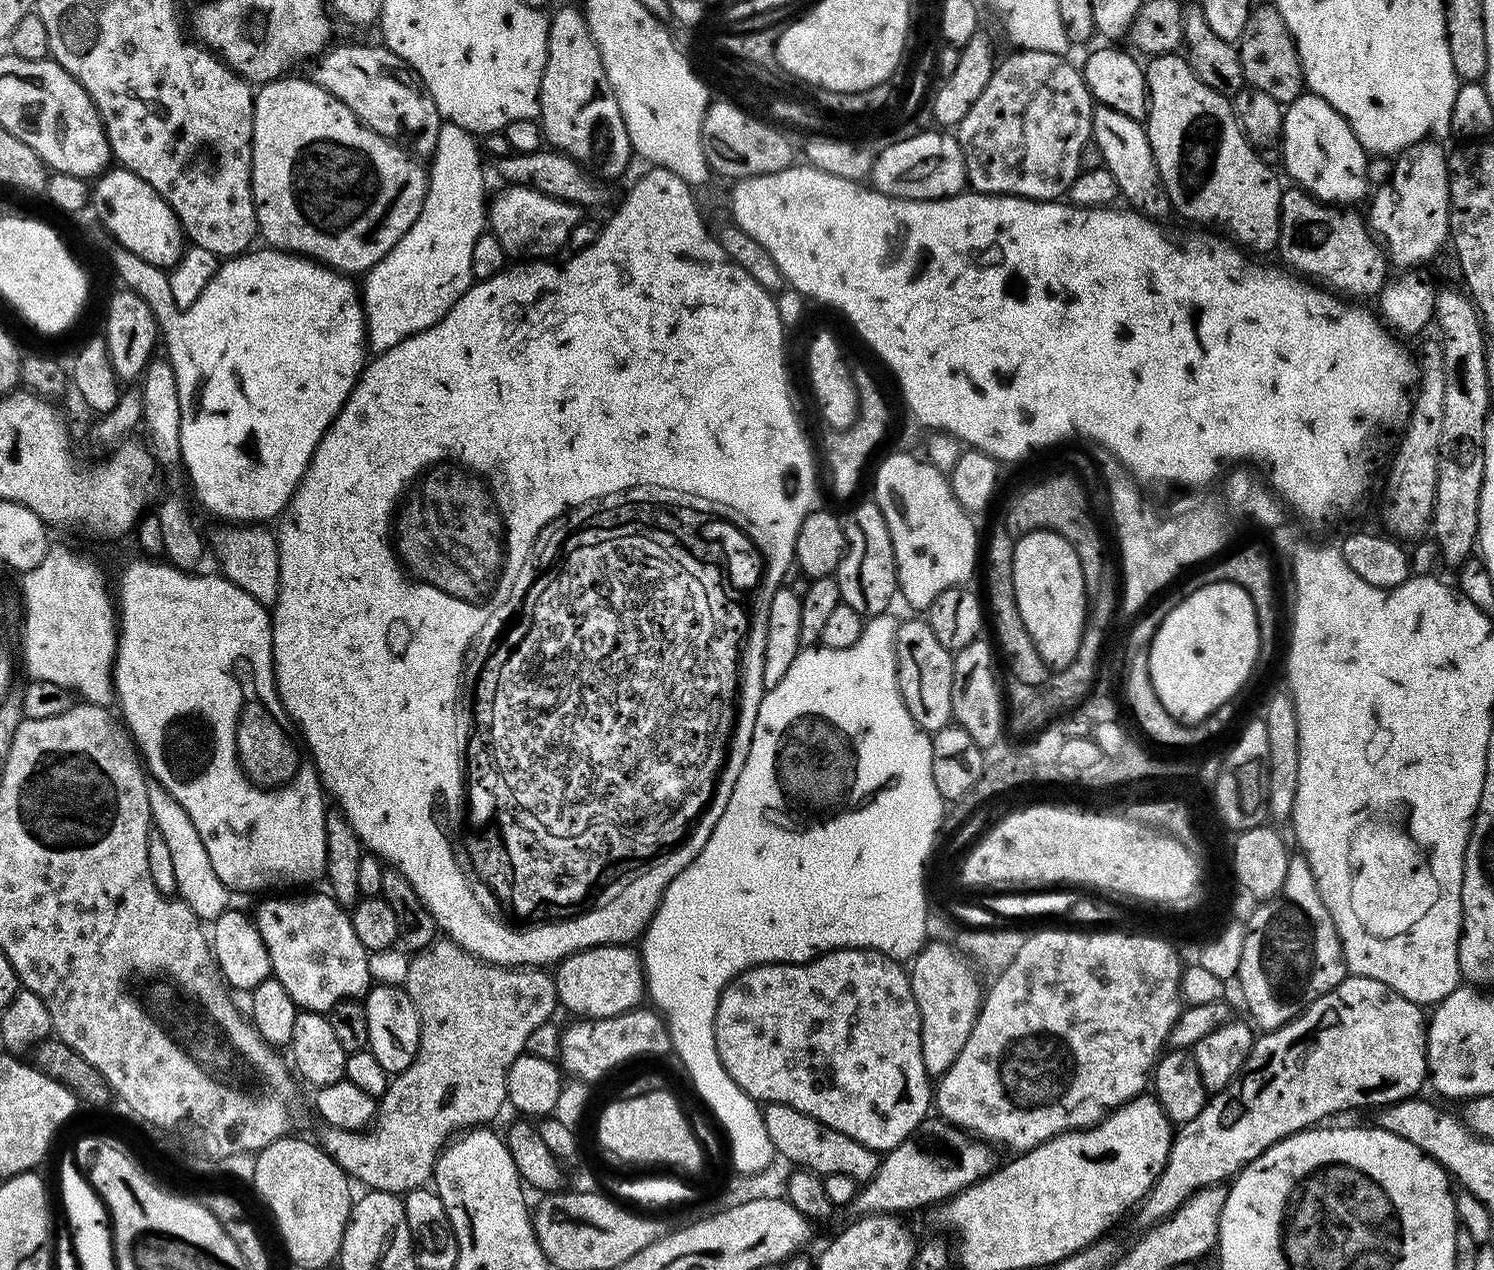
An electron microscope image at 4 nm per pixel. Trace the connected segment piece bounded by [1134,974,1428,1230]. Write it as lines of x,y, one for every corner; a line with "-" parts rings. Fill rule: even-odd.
1348,974
1337,988
1322,994
1322,998
1305,1012
1299,1012
1289,1024
1257,1035
1240,1073
1209,1099
1198,1118
1179,1125
1162,1174
1135,1209
1139,1227
1147,1230
1159,1224
1174,1214
1190,1194
1231,1181
1272,1145
1272,1128
1280,1128
1280,1132
1290,1136
1296,1132
1296,1124
1311,1128
1338,1112
1366,1106
1387,1107
1415,1097
1428,1078
1426,1016
1420,1012
1423,1012
1421,1005
1402,998
1390,986
1374,982
1374,978

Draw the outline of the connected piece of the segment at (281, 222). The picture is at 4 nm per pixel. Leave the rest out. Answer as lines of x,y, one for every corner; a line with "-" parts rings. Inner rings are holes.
292,78
267,81
255,93
252,102
252,201
256,207
256,227
263,235
264,232
268,235
267,243
281,252
291,252
315,260
317,264
333,268
335,272
367,273
368,269
373,268
394,247
398,238
402,238
402,234
406,234
406,230
414,226
422,210
422,202
426,198
428,189
428,173
425,165
420,165
423,163
411,151
401,148
400,145
386,139
385,136
378,135
374,130
365,128
345,104
338,102
338,98
334,98
311,80
307,78
288,79

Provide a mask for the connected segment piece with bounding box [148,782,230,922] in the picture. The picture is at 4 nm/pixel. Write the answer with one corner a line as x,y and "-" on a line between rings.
149,783
148,797
154,828
161,832
170,850
171,863
168,867
174,870
179,899
184,900
190,910
194,910
201,922
215,922
221,914
229,911
230,889
224,885
222,878
218,878
218,874
214,874
214,866
210,866
210,854
206,854
206,846
202,846
198,830
194,830
190,814
186,814
180,803
160,784

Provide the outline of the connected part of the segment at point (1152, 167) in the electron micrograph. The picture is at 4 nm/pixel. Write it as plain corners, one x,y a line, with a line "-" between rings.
1097,105
1092,114
1092,137
1093,143
1102,151
1103,165
1114,174
1115,181
1118,182
1120,196
1126,198
1135,211
1155,220
1162,220
1168,212
1171,213
1172,207
1161,182
1147,129
1141,121
1113,108

